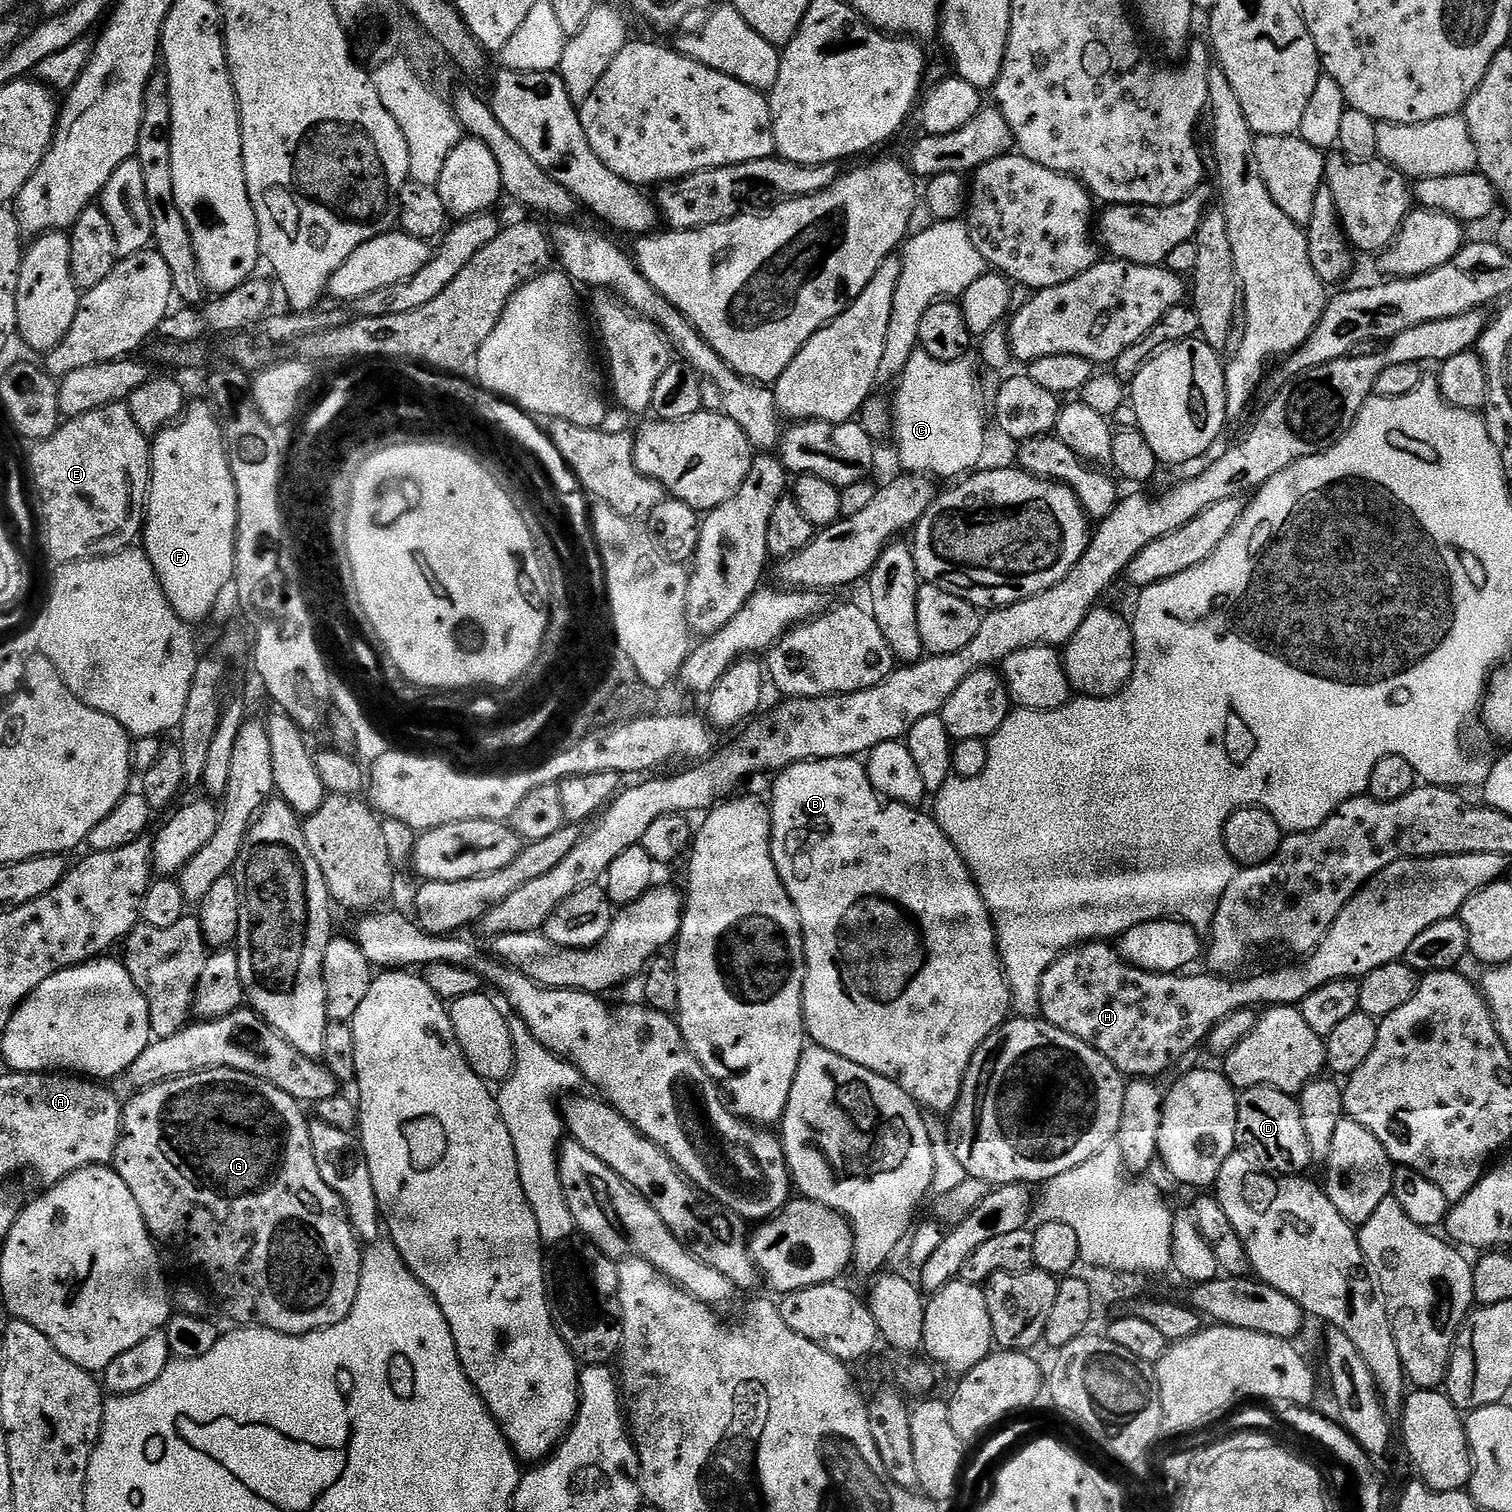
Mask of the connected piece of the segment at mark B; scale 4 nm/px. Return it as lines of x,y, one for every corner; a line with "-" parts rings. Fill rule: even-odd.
859,759
807,760
806,762
798,762
783,769
773,780
776,781
772,784
772,800
770,799
770,811
772,813
772,857
774,858
774,866
778,870
786,890
798,910
798,918
802,922
802,934
804,935
804,997
802,998
802,1006
804,1007
804,1031
807,1039
815,1047
825,1048
834,1054
842,1054
842,1058
850,1058
850,1062
854,1062
858,1066
866,1066
866,1070
870,1070
887,1080
892,1080
902,1090
906,1090
906,1094
910,1094
910,1098
916,1101
921,1109
937,1114
951,1113
960,1097
964,1075
970,1066
970,1058
974,1058
978,1046
982,1046
982,1042
986,1042
986,1038
990,1038
990,1034
997,1032
1009,1019
1010,1013
1013,1011
1012,991
1008,985
1008,975
1004,973
1004,964
1000,961
1000,947
996,941
996,928
992,925
992,916
988,913
986,902
982,898
975,880
972,879
972,871
968,868
968,863
964,861
962,854
958,854
954,842
950,842
950,838
946,838
946,834
940,829
936,819
929,815
929,813
927,816
926,813
919,812
921,810
919,807
910,804
897,804
896,801
887,798
882,799
880,793
876,791
876,787
870,782
867,767

